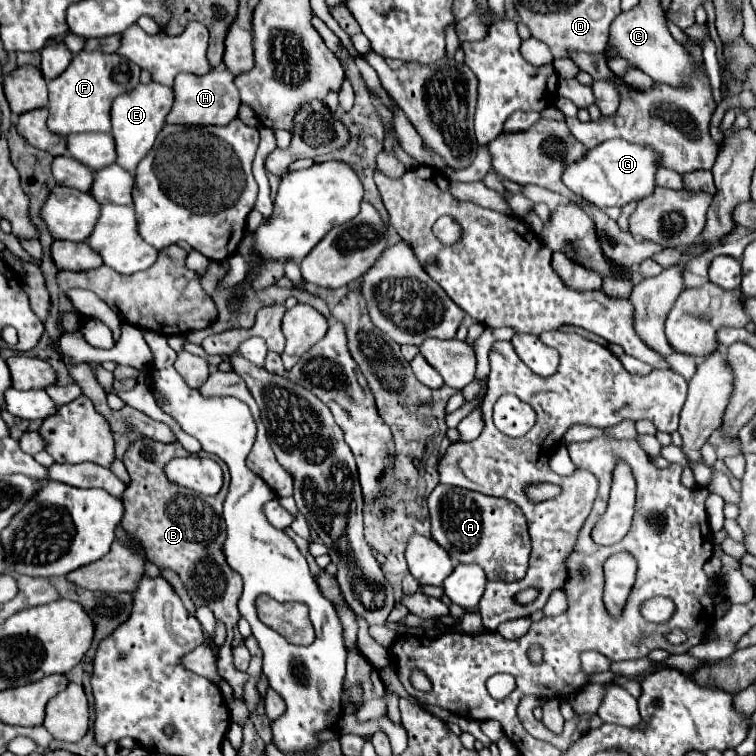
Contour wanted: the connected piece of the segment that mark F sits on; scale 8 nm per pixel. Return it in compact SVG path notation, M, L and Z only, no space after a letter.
M81 50L63 74L49 80L49 130L63 136L75 132L111 132L111 102L139 84L139 72L141 68L123 56Z

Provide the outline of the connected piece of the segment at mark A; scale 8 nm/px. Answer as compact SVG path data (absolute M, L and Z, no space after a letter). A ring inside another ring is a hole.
M439 484L429 494L427 506L431 536L453 560L461 564L479 564L485 570L487 580L515 582L525 576L531 554L531 538L527 532L527 520L517 504L511 504L505 498L491 498L457 486Z

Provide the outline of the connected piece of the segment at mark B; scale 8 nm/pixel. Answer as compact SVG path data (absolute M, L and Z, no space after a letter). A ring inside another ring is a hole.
M139 436L139 440L135 440L127 448L123 462L127 466L131 482L123 492L125 516L121 526L129 538L137 540L143 546L149 562L153 562L157 568L169 568L179 574L195 606L207 606L215 614L215 618L227 626L227 640L217 654L217 668L219 674L231 684L235 698L243 700L243 684L247 680L247 674L235 672L233 656L231 656L233 628L241 618L237 610L237 602L241 596L241 576L237 572L231 572L221 552L221 544L225 540L223 500L227 496L229 472L227 466L223 464L221 468L225 472L225 484L219 494L203 496L191 492L183 486L171 484L171 480L167 480L163 472L167 460L184 456L189 456L189 452L179 442L163 444L145 436Z

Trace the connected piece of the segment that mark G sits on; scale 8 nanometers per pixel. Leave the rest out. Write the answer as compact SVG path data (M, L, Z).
M607 140L599 148L593 148L585 154L583 160L571 164L565 174L565 186L597 208L607 206L625 206L629 202L639 202L655 190L655 172L659 168L657 152L651 146L629 144L625 140Z

